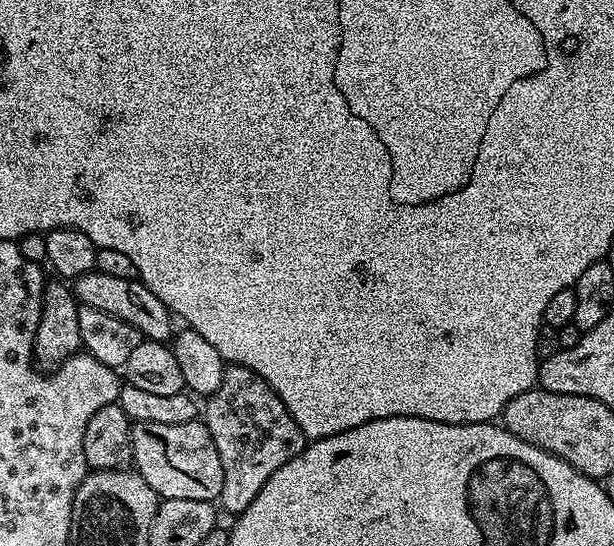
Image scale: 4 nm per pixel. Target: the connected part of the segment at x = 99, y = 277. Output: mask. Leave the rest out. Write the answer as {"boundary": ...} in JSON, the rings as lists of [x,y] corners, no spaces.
{"boundary":[[[94,270],[82,273],[77,279],[71,280],[70,286],[72,294],[76,296],[76,302],[81,307],[89,307],[98,313],[117,318],[118,321],[125,322],[140,332],[143,338],[152,339],[155,343],[168,343],[171,340],[174,322],[172,312],[166,305],[162,305],[162,301],[158,301],[158,297],[154,297],[154,293],[150,293],[150,289],[146,289],[146,285],[139,279],[126,280],[112,277],[107,271]]]}

